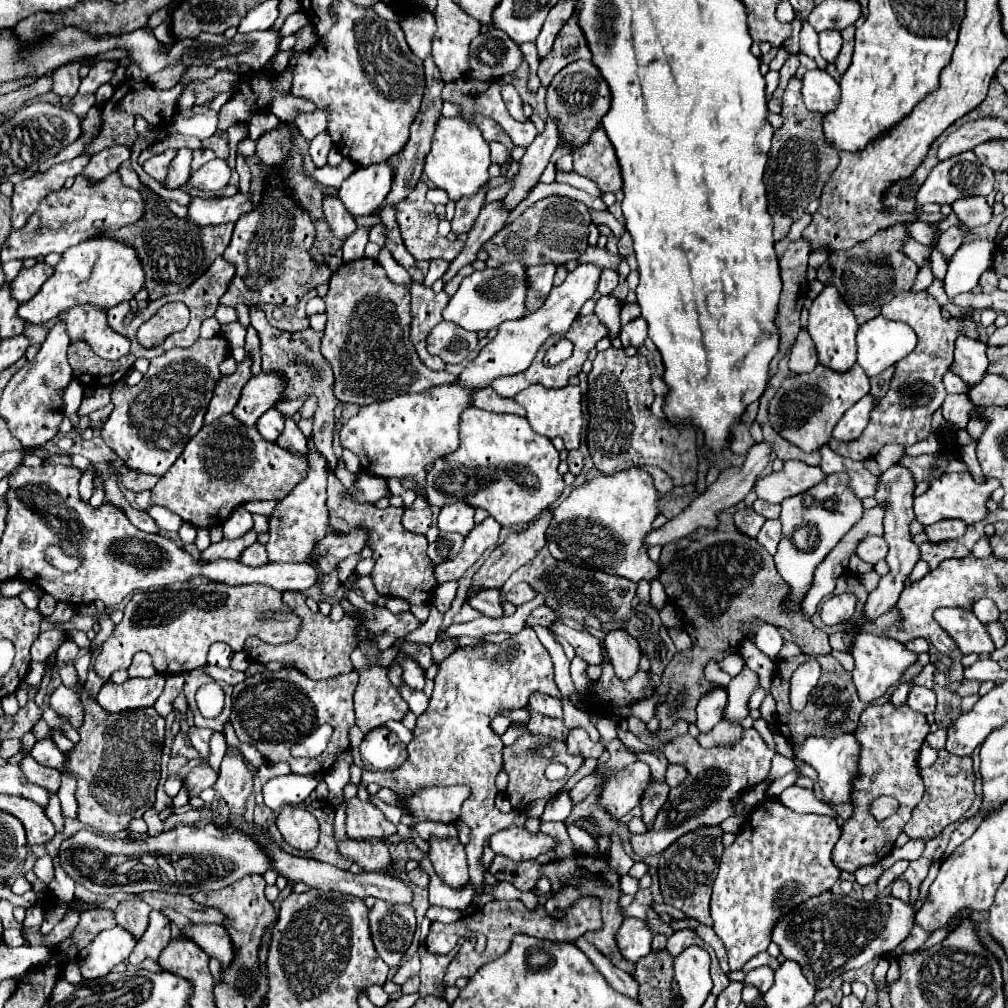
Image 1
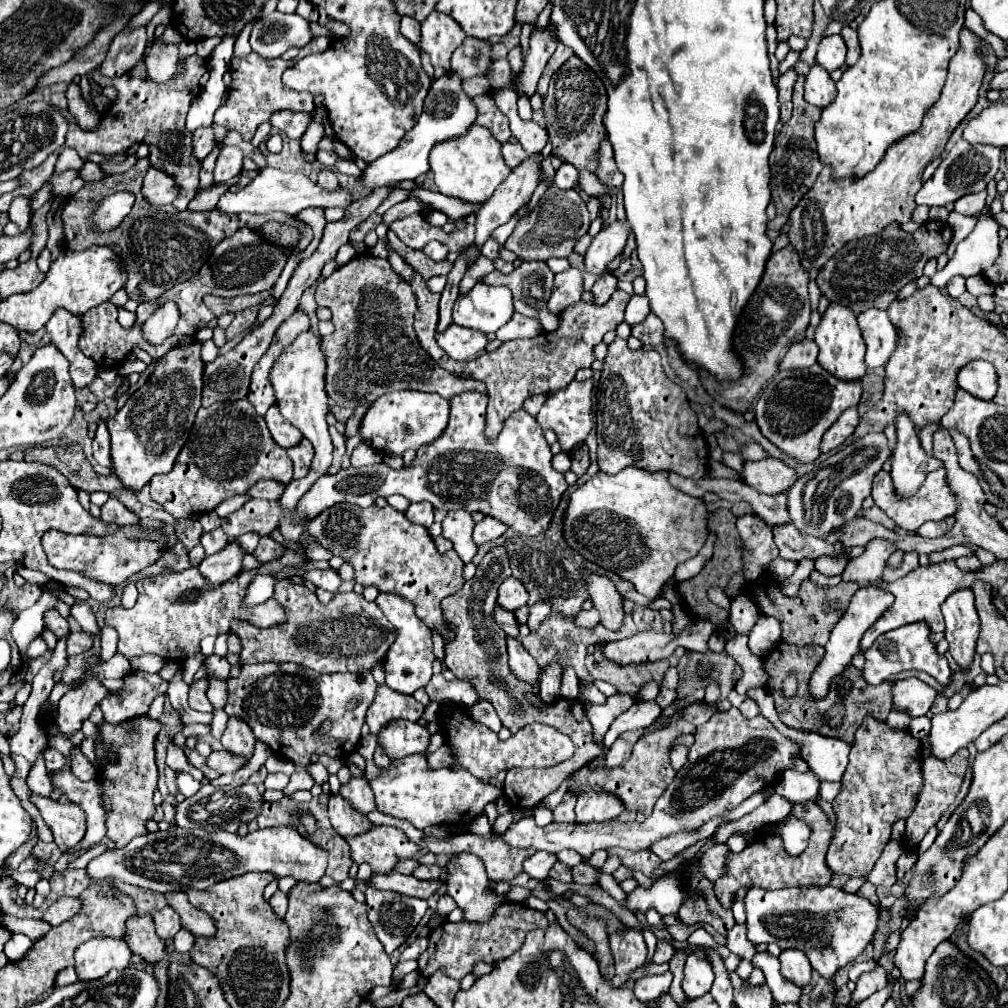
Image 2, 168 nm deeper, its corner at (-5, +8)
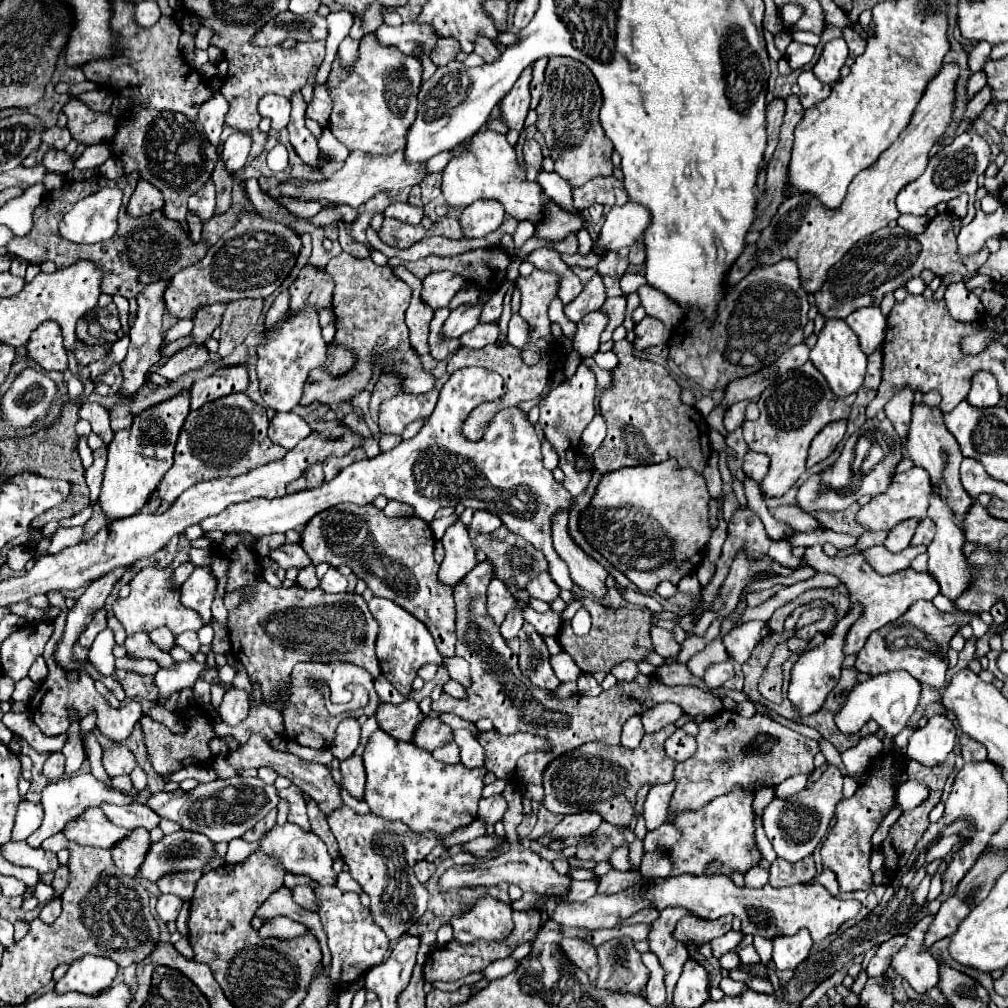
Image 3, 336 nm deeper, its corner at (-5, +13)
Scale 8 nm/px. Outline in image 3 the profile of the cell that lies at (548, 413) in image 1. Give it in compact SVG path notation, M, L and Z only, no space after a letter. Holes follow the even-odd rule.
M581 364L573 378L565 380L561 386L551 390L547 394L547 398L541 400L539 412L541 412L539 414L539 424L545 430L547 440L551 442L551 446L559 454L559 466L565 472L563 484L571 492L571 496L579 496L585 490L585 486L587 486L587 482L591 478L591 472L579 472L575 468L575 456L579 452L579 440L581 440L583 430L587 428L587 424L597 414L597 384L595 384L593 370L589 370L587 366Z

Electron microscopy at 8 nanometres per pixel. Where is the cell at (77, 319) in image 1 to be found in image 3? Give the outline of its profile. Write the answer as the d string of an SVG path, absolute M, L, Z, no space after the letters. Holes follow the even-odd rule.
M43 322L27 342L29 358L41 364L45 370L65 372L69 366L69 356L63 346L61 326L57 322Z

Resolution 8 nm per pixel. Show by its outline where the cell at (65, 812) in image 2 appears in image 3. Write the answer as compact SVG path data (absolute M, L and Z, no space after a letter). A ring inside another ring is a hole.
M91 808L91 810L85 810L81 818L75 818L73 822L69 822L63 834L67 840L77 844L111 848L117 842L121 842L129 834L129 830L111 824L101 812L101 808Z

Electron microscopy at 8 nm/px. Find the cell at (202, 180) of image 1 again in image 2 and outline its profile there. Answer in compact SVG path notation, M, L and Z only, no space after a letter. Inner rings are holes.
M223 147L215 165L215 181L225 183L237 177L243 169L243 153L239 147Z

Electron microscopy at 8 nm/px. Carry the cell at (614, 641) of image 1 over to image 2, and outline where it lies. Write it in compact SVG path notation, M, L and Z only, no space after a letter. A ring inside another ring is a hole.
M583 569L583 581L589 599L593 601L593 607L601 615L601 625L611 631L617 631L623 621L623 607L621 607L621 593L615 589L613 581L585 569Z

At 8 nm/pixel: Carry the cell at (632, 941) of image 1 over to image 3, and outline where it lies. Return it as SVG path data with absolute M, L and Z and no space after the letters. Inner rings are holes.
M609 940L601 944L597 952L601 972L593 984L601 990L639 994L639 990L649 980L649 970L641 960L641 952L637 952L637 948L633 946L633 940Z

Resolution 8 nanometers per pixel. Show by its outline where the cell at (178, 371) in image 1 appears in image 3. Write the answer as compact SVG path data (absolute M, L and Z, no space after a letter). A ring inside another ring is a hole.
M183 390L181 394L135 414L129 430L115 432L111 444L107 446L107 466L99 494L101 508L109 518L125 518L137 514L151 492L157 488L165 472L173 466L175 444L189 414L189 398L191 392Z

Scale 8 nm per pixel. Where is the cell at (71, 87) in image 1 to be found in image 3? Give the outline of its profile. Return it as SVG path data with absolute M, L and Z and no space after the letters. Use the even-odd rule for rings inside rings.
M75 96L69 98L69 102L63 106L63 112L69 118L67 126L71 136L81 144L111 142L115 134L115 122L117 122L115 116L93 112L85 102L81 102Z

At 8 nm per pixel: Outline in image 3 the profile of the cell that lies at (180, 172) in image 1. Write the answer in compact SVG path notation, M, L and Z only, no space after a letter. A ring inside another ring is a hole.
M215 94L211 100L207 100L201 110L199 110L199 120L203 124L203 130L209 138L209 142L213 142L213 146L219 146L219 136L223 130L223 118L227 114L227 100L221 94Z

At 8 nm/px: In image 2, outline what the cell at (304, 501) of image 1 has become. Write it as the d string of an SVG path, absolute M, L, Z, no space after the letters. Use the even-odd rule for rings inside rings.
M303 331L297 335L297 339L283 349L283 353L279 355L279 359L273 363L271 369L271 385L275 391L275 403L281 411L281 415L285 415L285 419L295 425L305 439L309 439L315 447L315 459L313 459L313 471L309 471L309 477L293 481L287 485L285 495L279 499L279 503L285 507L285 519L281 519L281 527L279 531L291 539L291 541L299 541L301 535L307 531L307 523L303 521L299 525L291 523L291 511L295 509L297 501L301 499L301 495L307 493L307 489L321 477L327 473L329 465L331 465L331 453L333 453L333 445L331 445L331 437L327 431L327 413L329 413L329 403L327 403L327 393L325 393L325 369L327 369L327 361L325 361L325 353L321 349L321 337L311 333L311 331Z

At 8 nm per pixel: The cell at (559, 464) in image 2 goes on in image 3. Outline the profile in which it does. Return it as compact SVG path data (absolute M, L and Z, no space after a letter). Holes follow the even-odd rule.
M543 442L543 464L547 470L555 470L559 466L559 456L549 442Z

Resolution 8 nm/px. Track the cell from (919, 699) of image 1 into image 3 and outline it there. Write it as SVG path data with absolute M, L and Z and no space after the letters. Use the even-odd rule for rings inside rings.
M903 670L881 674L857 684L849 692L843 708L835 716L835 722L843 734L853 734L859 732L867 720L875 720L885 730L883 750L889 750L893 746L893 738L901 732L901 728L909 722L909 718L917 710L919 696L921 696L921 682L917 682L917 678L913 678L911 674L905 674Z

